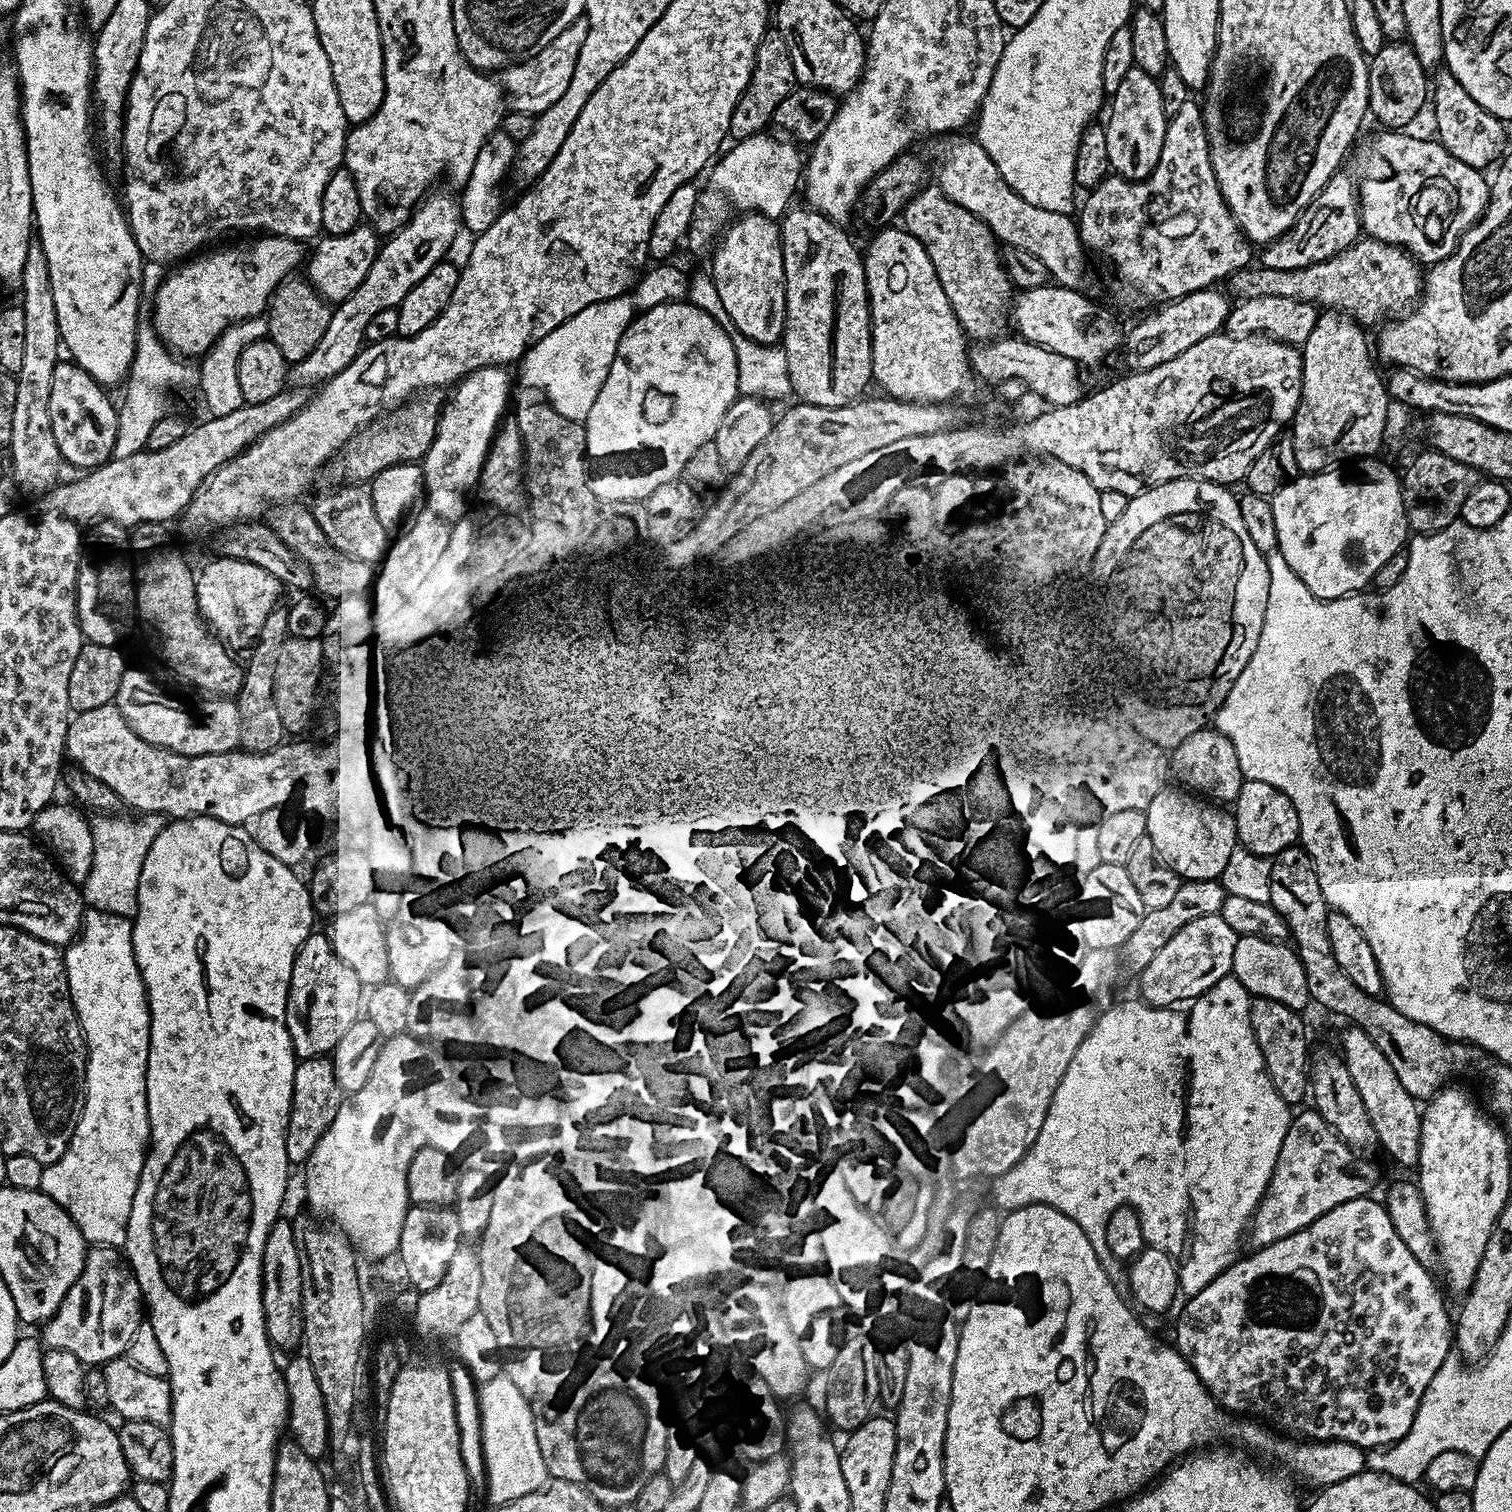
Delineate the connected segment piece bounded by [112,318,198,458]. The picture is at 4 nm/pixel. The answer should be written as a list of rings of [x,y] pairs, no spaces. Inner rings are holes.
[[[141,318],[136,323],[136,353],[132,359],[132,369],[128,371],[126,377],[128,393],[124,396],[124,405],[121,403],[118,408],[112,458],[130,458],[130,454],[138,454],[147,449],[150,429],[153,428],[154,422],[158,422],[158,418],[166,414],[164,403],[168,400],[167,392],[174,388],[184,388],[187,384],[197,383],[197,369],[193,365],[191,368],[188,364],[191,363],[173,352],[161,340],[151,319]]]

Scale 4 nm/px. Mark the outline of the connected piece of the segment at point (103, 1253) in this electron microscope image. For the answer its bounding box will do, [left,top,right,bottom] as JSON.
[42,1246,146,1366]

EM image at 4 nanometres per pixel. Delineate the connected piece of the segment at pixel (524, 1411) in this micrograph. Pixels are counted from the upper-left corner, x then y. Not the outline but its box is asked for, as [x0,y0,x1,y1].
[478,1374,548,1505]

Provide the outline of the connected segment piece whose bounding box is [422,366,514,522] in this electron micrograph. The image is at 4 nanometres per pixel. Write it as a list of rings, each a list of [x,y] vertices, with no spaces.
[[[504,366],[474,370],[451,389],[452,397],[443,405],[436,437],[423,458],[422,467],[427,507],[444,520],[458,521],[469,511],[470,503],[464,492],[471,488],[473,491],[479,485],[480,471],[496,429],[505,419],[504,411],[510,408],[514,387],[508,381],[508,372]]]

